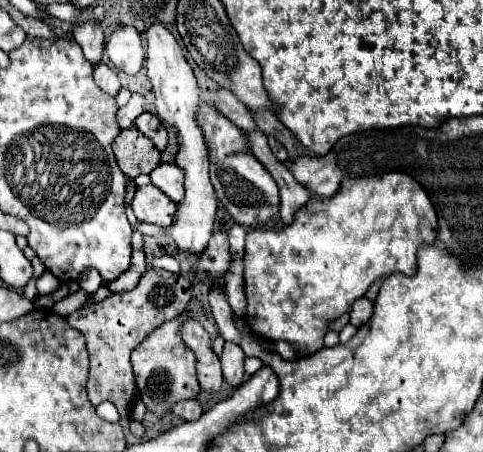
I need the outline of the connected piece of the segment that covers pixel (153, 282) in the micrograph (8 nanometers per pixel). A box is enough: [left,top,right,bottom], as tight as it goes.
[69,267,193,419]

